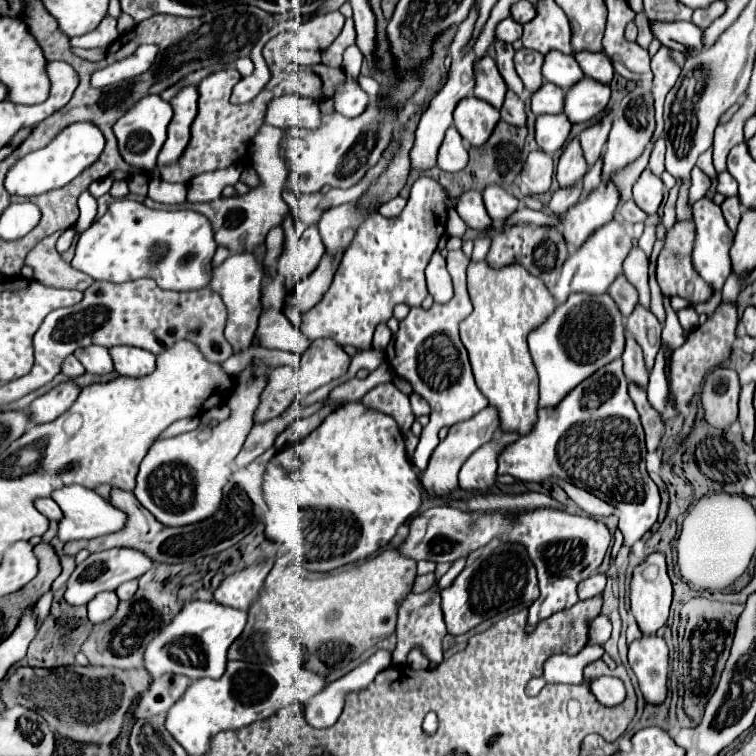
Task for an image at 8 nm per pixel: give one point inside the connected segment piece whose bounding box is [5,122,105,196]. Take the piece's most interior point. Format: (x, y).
(75, 148)

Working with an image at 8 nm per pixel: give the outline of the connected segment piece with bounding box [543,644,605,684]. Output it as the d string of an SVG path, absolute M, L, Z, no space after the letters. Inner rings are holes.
M587 644L579 654L555 654L543 664L545 682L563 682L563 684L581 684L583 668L593 660L603 656L603 648L597 644Z

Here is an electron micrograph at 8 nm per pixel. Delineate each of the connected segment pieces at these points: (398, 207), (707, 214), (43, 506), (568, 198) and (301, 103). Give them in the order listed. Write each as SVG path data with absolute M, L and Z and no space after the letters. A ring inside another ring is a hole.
M395 196L389 204L383 204L381 208L379 208L379 214L383 214L383 216L387 216L387 218L393 218L393 216L397 216L403 208L405 208L405 200L401 198L401 196Z
M707 196L693 204L693 220L697 224L697 240L695 240L695 248L693 248L693 264L697 266L697 272L701 276L705 276L705 280L711 282L713 288L717 290L717 288L723 286L723 282L731 274L729 248L733 246L733 232L725 224L721 208L713 200L709 200Z
M39 498L39 500L35 500L35 506L49 520L55 520L55 522L61 522L63 520L63 512L61 512L59 504L53 498Z
M559 188L559 190L553 194L553 198L551 198L551 202L549 202L547 208L549 208L553 214L561 216L561 214L565 214L573 204L579 202L579 196L581 196L581 188Z
M289 94L269 102L265 124L289 130L289 128L317 128L321 126L321 112L319 106L303 96Z

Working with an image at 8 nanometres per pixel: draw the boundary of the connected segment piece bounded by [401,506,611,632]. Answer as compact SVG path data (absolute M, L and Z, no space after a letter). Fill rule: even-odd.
M441 506L425 510L419 516L411 518L409 528L411 532L401 546L401 552L413 560L455 562L457 558L467 558L477 548L487 546L493 538L499 538L501 542L521 542L537 568L541 588L539 600L535 600L529 608L525 632L533 632L535 624L539 624L541 620L579 602L577 584L589 578L601 566L611 542L609 528L603 522L559 508L537 508L519 514L493 512L477 514L473 518L471 512Z

